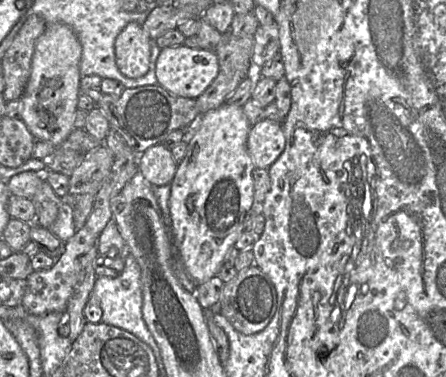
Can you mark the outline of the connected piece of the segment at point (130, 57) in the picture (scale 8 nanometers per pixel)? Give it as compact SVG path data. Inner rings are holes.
M130 22L115 40L115 61L121 74L140 78L149 69L151 38L138 22Z

